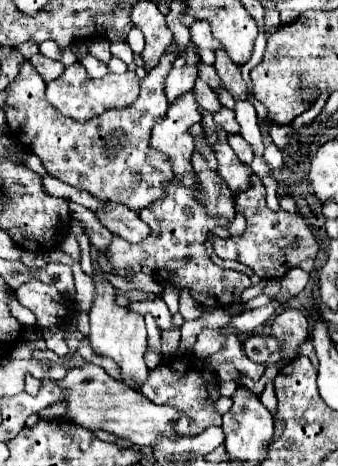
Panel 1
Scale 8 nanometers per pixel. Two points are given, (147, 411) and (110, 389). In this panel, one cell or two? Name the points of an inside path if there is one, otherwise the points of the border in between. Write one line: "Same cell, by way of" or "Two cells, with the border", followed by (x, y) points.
Same cell, by way of (127, 404)

